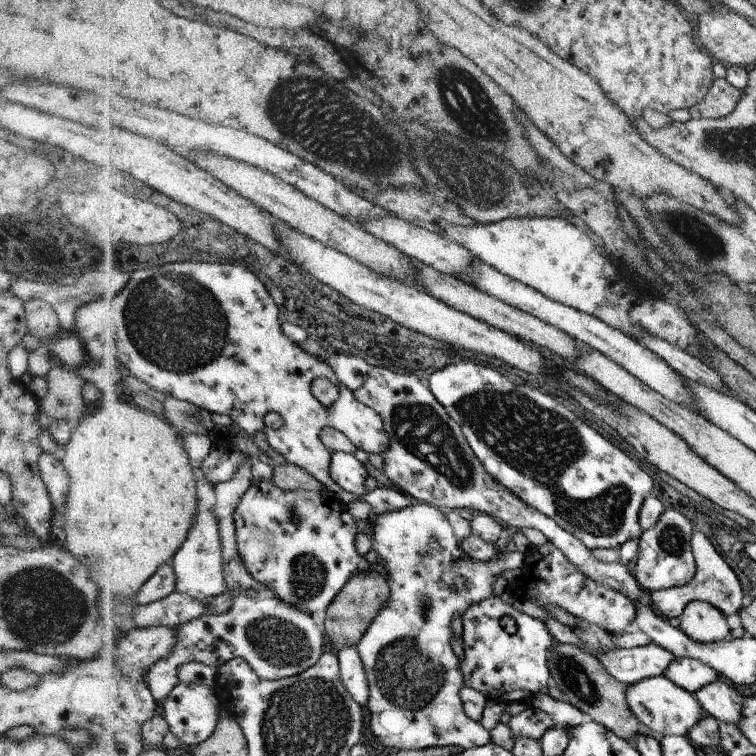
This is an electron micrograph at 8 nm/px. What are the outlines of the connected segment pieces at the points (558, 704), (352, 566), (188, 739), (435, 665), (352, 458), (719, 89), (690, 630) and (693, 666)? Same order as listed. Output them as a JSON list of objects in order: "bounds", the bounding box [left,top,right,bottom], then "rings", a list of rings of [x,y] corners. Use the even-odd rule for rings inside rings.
[{"bounds":[531,694,592,731],"rings":[[[540,694],[536,697],[536,702],[533,702],[531,705],[552,716],[553,721],[556,722],[554,724],[555,727],[565,729],[566,731],[592,720],[591,716],[588,716],[586,712],[578,710],[576,706],[572,706],[564,699],[554,699],[548,694]]]},{"bounds":[234,480,372,614],"rings":[[[255,480],[254,484],[252,484],[252,488],[244,494],[244,498],[242,498],[242,502],[240,502],[240,506],[238,506],[234,518],[236,518],[238,546],[240,547],[240,552],[242,552],[242,558],[247,562],[248,570],[251,570],[251,573],[255,575],[255,579],[268,586],[269,591],[273,591],[275,596],[284,598],[284,602],[288,602],[288,604],[292,604],[292,606],[298,606],[298,608],[302,608],[302,610],[308,610],[310,614],[318,614],[318,612],[324,612],[324,610],[328,611],[330,605],[336,600],[336,597],[343,592],[344,587],[351,581],[351,578],[354,577],[355,574],[370,570],[370,566],[372,566],[370,562],[366,562],[366,560],[358,554],[356,542],[352,540],[352,536],[354,536],[354,517],[352,516],[352,512],[348,510],[347,502],[344,502],[342,497],[328,488],[325,491],[302,490],[302,488],[300,488],[300,490],[284,490],[276,486],[273,481],[261,482],[260,480]]]},{"bounds":[164,683,222,744],"rings":[[[180,683],[172,691],[170,697],[164,703],[165,717],[170,722],[172,731],[186,744],[202,744],[206,742],[218,728],[222,711],[222,702],[217,691],[203,684]]]},{"bounds":[355,504,525,750],"rings":[[[414,504],[398,512],[372,513],[368,518],[373,525],[372,549],[388,572],[391,583],[391,601],[383,612],[371,622],[370,628],[355,649],[359,651],[370,683],[368,701],[370,720],[368,728],[384,748],[422,750],[432,746],[462,746],[464,750],[481,747],[491,742],[490,731],[480,722],[464,714],[460,690],[465,686],[460,660],[452,650],[452,620],[461,616],[470,606],[494,594],[494,580],[506,570],[523,566],[525,555],[514,550],[499,552],[490,560],[470,558],[461,549],[458,538],[448,522],[445,511],[429,504]]]},{"bounds":[332,451,369,497],"rings":[[[344,451],[333,453],[332,476],[354,495],[363,497],[369,493],[364,484],[368,471],[364,457],[360,453],[348,454]]]},{"bounds":[689,78,743,119],"rings":[[[717,78],[707,97],[689,109],[690,117],[717,119],[730,114],[741,99],[743,89],[738,89],[726,79]]]},{"bounds":[680,601,730,644],"rings":[[[692,601],[680,617],[680,630],[694,642],[712,644],[727,640],[730,636],[724,612],[711,603]]]},{"bounds":[665,657,720,693],"rings":[[[688,657],[674,659],[674,662],[665,670],[665,675],[676,686],[691,693],[698,692],[700,688],[720,678],[719,672],[710,668],[708,664]]]}]

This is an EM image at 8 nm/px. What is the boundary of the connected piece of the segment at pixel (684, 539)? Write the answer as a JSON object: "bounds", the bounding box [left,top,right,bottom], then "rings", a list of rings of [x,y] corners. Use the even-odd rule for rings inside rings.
{"bounds":[632,510,698,592],"rings":[[[665,510],[658,522],[644,531],[642,538],[639,538],[638,560],[632,570],[644,592],[681,587],[687,585],[695,577],[698,567],[694,566],[691,538],[690,520],[676,510],[668,510],[668,512]]]}

